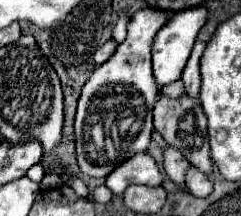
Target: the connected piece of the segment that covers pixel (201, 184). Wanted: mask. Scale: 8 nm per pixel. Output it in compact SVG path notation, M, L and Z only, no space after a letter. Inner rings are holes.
M189 168L189 172L187 172L187 186L189 186L189 192L199 196L199 198L209 196L211 190L213 190L213 182L205 174L201 174L197 168Z

